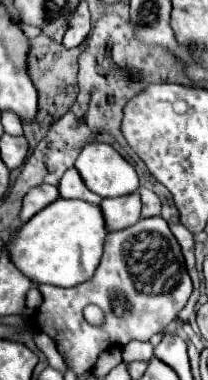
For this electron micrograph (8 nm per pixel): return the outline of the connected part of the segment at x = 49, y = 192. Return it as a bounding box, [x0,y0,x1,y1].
[21,185,59,221]

